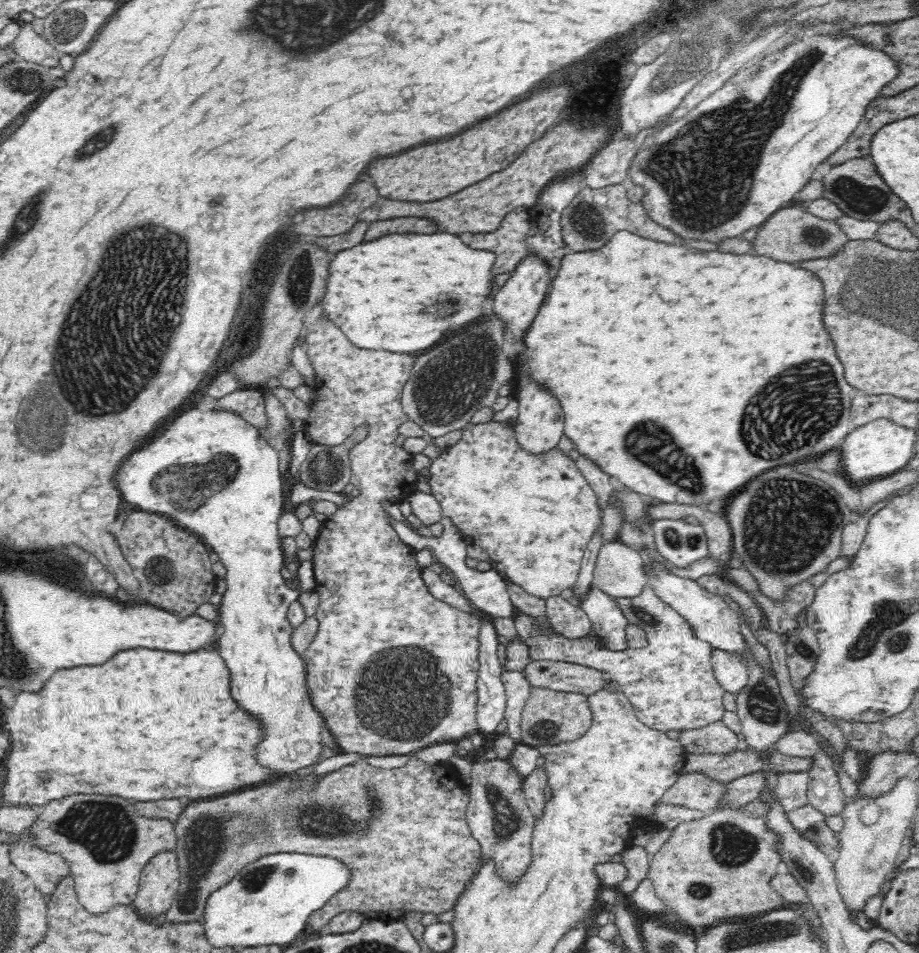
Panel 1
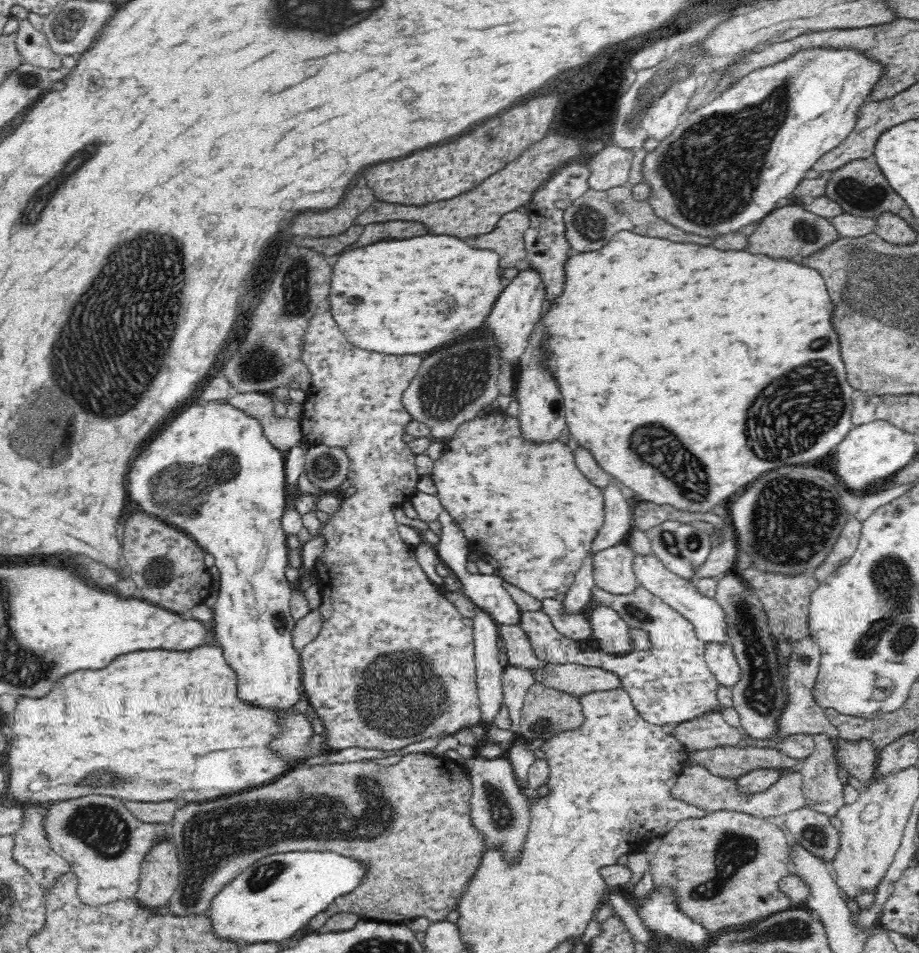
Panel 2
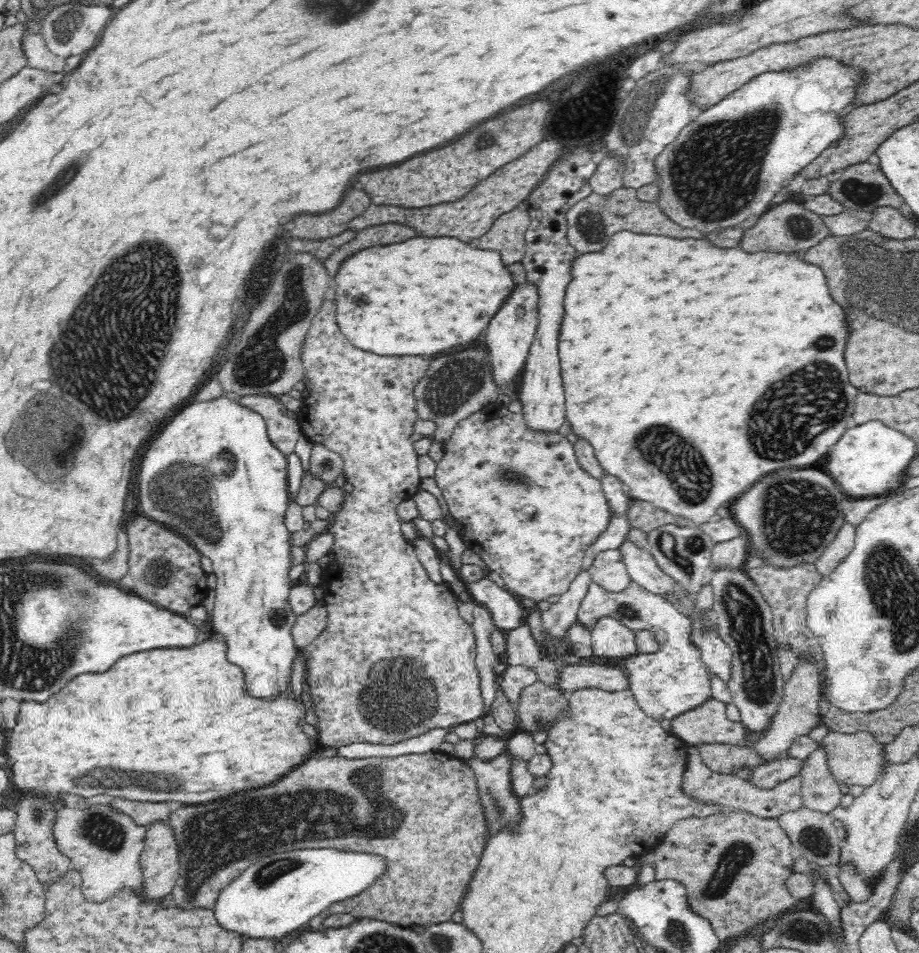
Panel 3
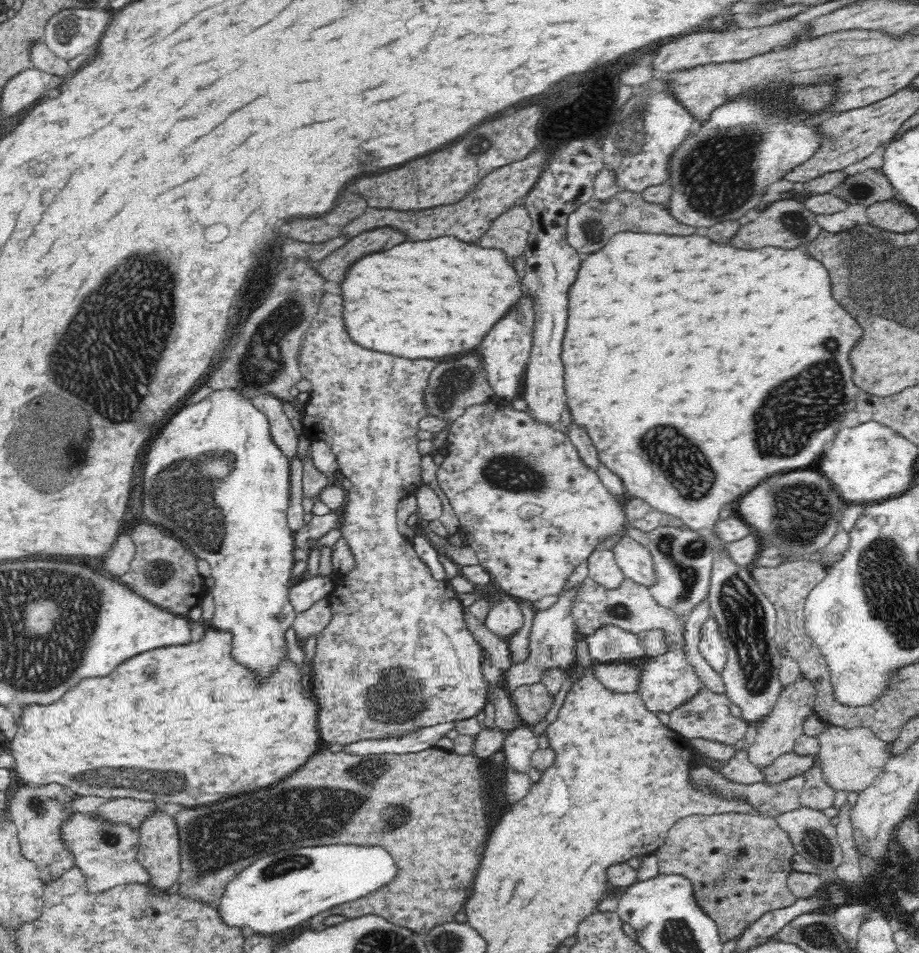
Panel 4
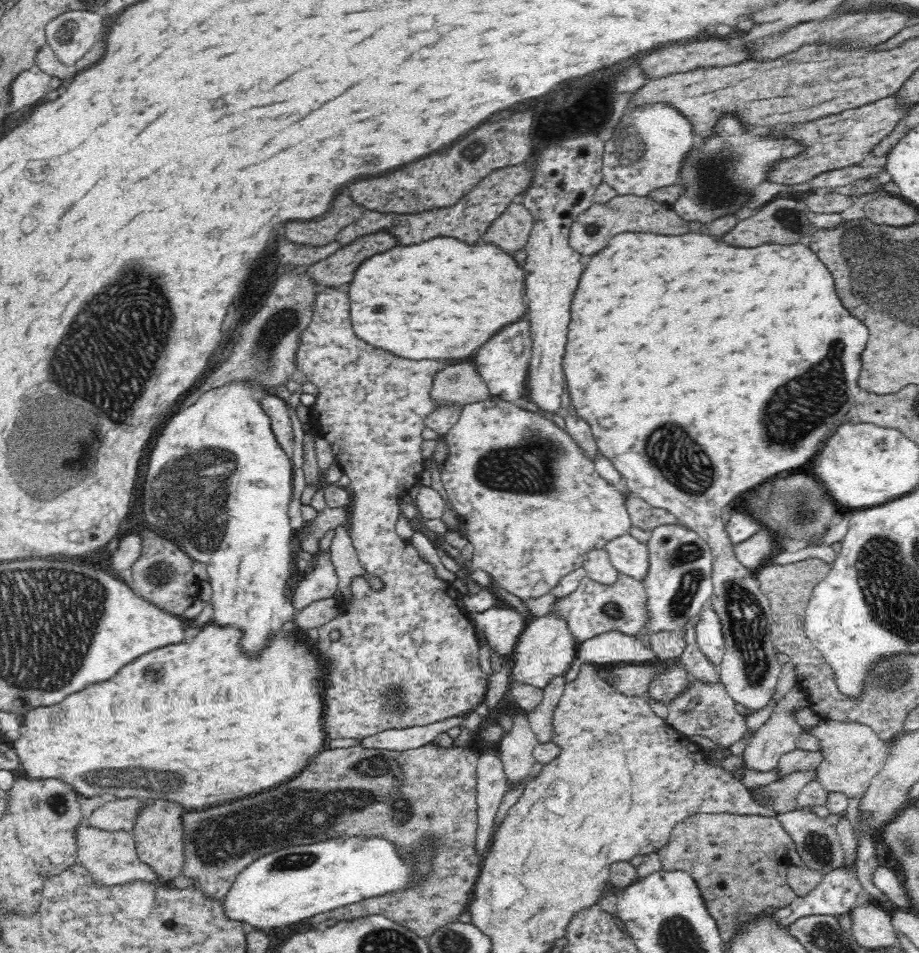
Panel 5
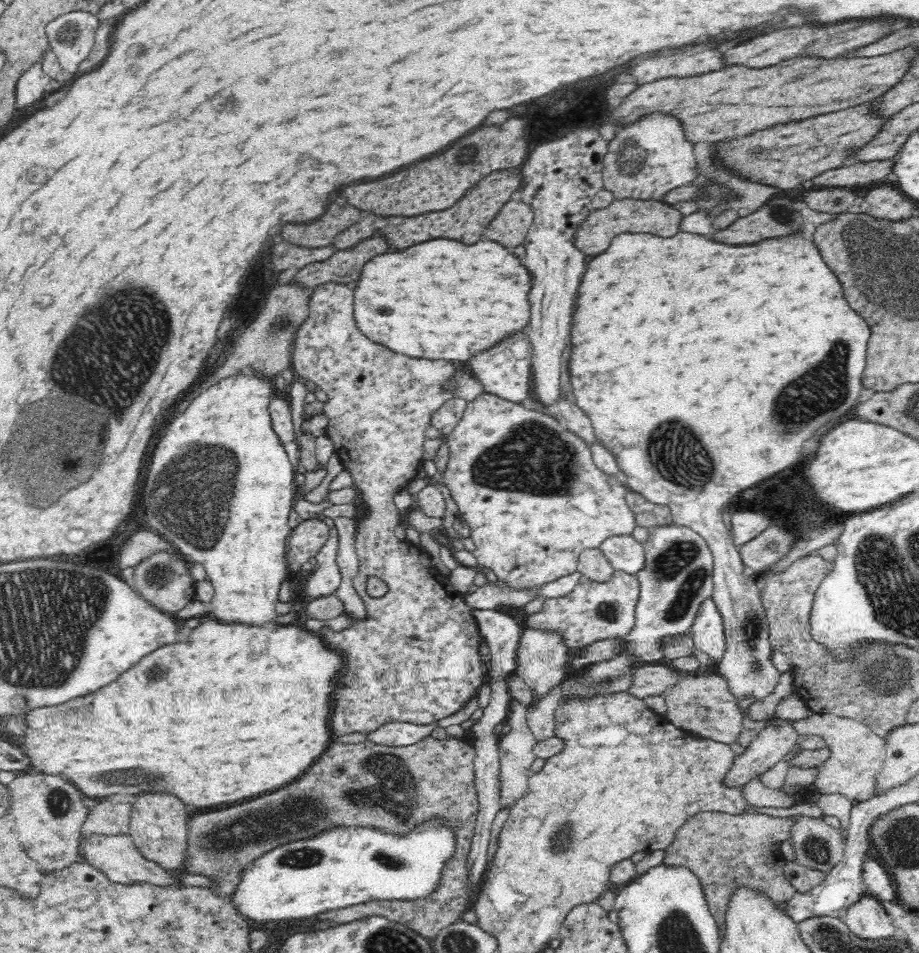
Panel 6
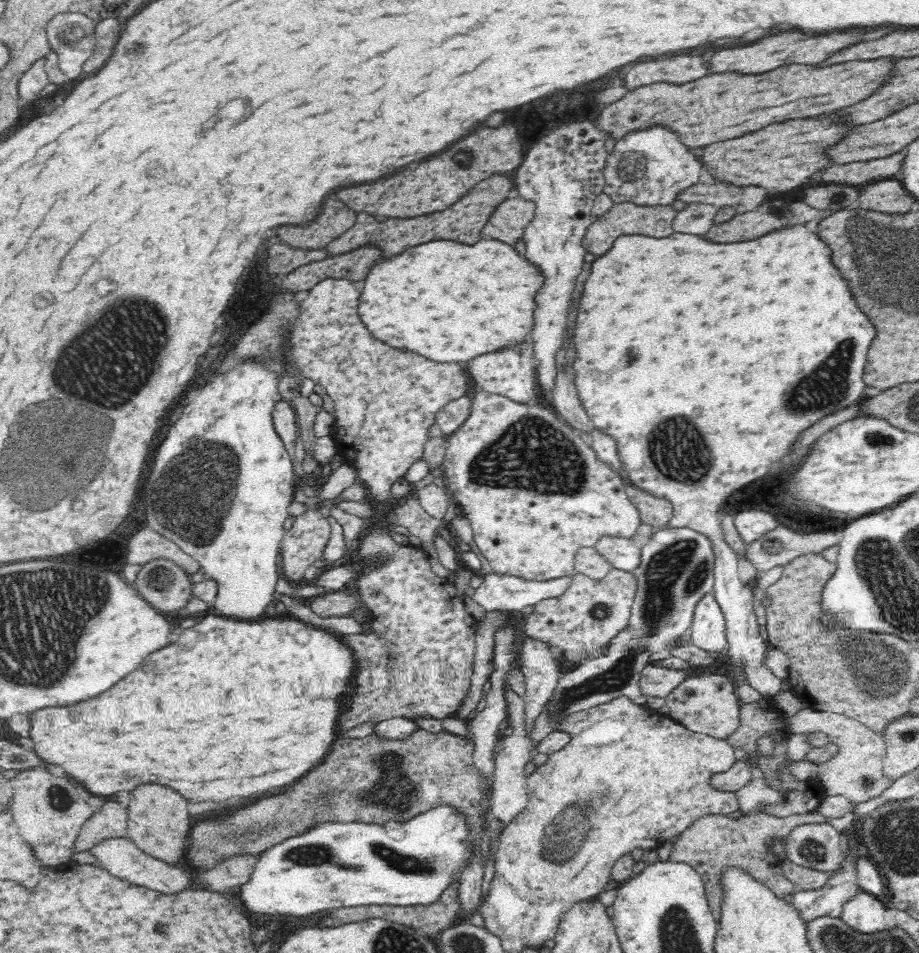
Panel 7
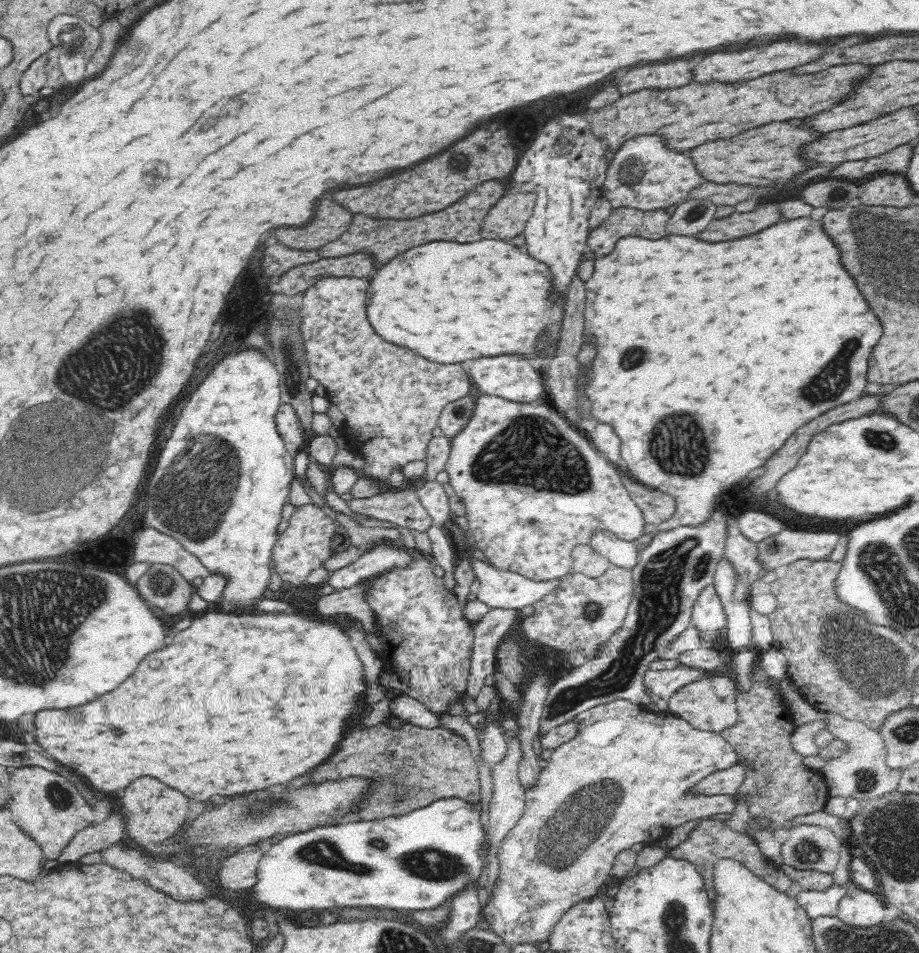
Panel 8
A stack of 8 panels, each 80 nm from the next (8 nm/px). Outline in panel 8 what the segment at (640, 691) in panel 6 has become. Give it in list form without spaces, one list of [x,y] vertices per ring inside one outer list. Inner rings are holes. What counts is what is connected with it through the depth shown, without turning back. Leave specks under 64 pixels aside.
[[[681,665],[674,669],[651,670],[645,674],[644,686],[648,688],[657,698],[670,698],[686,684],[698,682],[706,678],[706,671]]]

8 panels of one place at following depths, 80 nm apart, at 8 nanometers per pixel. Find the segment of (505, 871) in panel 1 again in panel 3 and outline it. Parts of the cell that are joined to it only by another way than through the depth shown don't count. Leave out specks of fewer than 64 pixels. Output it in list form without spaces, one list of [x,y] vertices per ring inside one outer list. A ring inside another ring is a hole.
[[[506,752],[488,761],[477,757],[469,760],[478,781],[486,826],[492,835],[504,825],[517,823],[519,819],[520,799],[511,791],[511,762]]]

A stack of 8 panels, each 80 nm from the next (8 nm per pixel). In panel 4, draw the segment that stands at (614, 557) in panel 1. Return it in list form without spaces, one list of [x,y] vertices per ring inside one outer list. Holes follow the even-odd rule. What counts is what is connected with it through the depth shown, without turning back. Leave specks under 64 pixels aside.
[[[598,548],[587,558],[589,577],[608,589],[616,588],[625,577],[614,562],[611,549]]]

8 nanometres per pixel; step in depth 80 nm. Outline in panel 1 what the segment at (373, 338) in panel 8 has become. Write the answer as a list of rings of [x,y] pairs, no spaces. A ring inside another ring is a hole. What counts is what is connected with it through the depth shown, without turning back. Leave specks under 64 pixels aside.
[[[318,318],[316,322],[312,322],[310,326],[306,326],[306,336],[304,336],[304,344],[306,344],[306,356],[314,368],[314,392],[316,392],[316,402],[312,402],[310,406],[310,416],[316,420],[326,420],[326,422],[303,422],[305,433],[310,437],[314,445],[321,444],[324,446],[338,446],[348,436],[360,428],[366,426],[368,434],[360,443],[354,445],[349,450],[349,459],[351,460],[351,479],[350,484],[354,484],[360,494],[356,497],[349,497],[339,509],[331,514],[322,524],[319,536],[313,542],[313,565],[315,574],[314,591],[320,594],[319,604],[317,606],[316,617],[318,617],[318,632],[314,640],[308,645],[308,648],[301,654],[305,666],[305,685],[309,694],[311,705],[317,710],[321,718],[324,720],[324,726],[334,736],[334,742],[340,747],[341,752],[360,752],[362,755],[368,756],[388,756],[416,753],[417,751],[445,742],[458,743],[462,738],[466,738],[470,734],[479,732],[477,723],[477,668],[478,668],[478,616],[477,614],[466,614],[450,604],[438,600],[434,597],[428,586],[422,580],[423,568],[415,559],[414,548],[408,546],[401,540],[397,531],[392,525],[392,519],[388,511],[384,510],[386,502],[402,502],[410,498],[417,491],[416,483],[419,480],[413,465],[413,453],[404,449],[404,445],[398,446],[396,438],[400,434],[399,426],[408,421],[408,415],[404,412],[401,405],[401,396],[404,386],[410,380],[412,368],[416,364],[416,358],[410,354],[384,354],[384,352],[376,352],[376,350],[366,350],[358,348],[350,344],[347,336],[340,332],[340,328],[332,322],[332,320],[324,320]]]

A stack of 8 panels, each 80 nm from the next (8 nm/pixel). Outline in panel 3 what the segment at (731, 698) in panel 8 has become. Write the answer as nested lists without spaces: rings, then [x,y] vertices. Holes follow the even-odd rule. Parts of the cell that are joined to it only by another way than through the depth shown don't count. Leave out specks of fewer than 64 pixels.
[[[712,695],[671,718],[671,725],[671,732],[690,747],[710,743],[736,745],[748,732],[742,721],[734,722],[726,716],[726,704]]]

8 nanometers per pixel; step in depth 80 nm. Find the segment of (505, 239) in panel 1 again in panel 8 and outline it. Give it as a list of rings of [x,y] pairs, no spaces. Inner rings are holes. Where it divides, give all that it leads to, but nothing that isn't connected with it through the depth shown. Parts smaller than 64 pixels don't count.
[[[510,185],[508,192],[502,195],[491,207],[484,216],[482,228],[486,230],[494,230],[498,236],[502,238],[512,238],[524,233],[525,226],[532,214],[537,196],[536,191],[522,191],[517,185]]]

